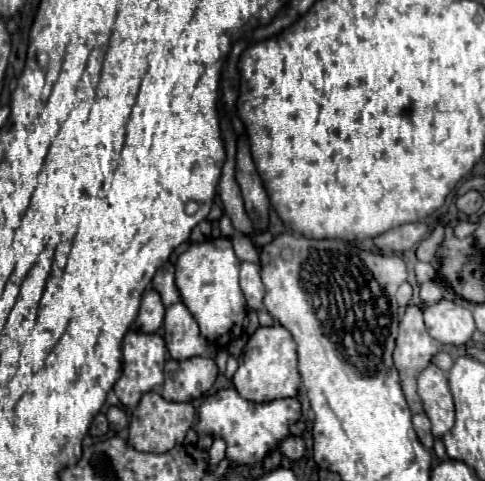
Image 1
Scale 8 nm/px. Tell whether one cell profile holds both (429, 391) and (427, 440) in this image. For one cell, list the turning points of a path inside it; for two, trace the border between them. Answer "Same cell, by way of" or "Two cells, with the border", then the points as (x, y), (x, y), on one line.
Two cells, with the border (423, 411), (426, 413), (426, 416), (428, 416), (428, 418), (430, 419), (431, 431), (433, 437), (436, 438)

